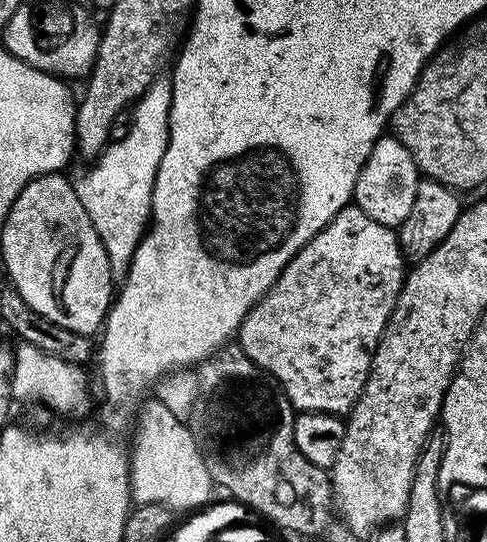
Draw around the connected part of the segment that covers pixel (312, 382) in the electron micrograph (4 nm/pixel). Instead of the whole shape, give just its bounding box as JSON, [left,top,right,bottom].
[237,205,405,416]

